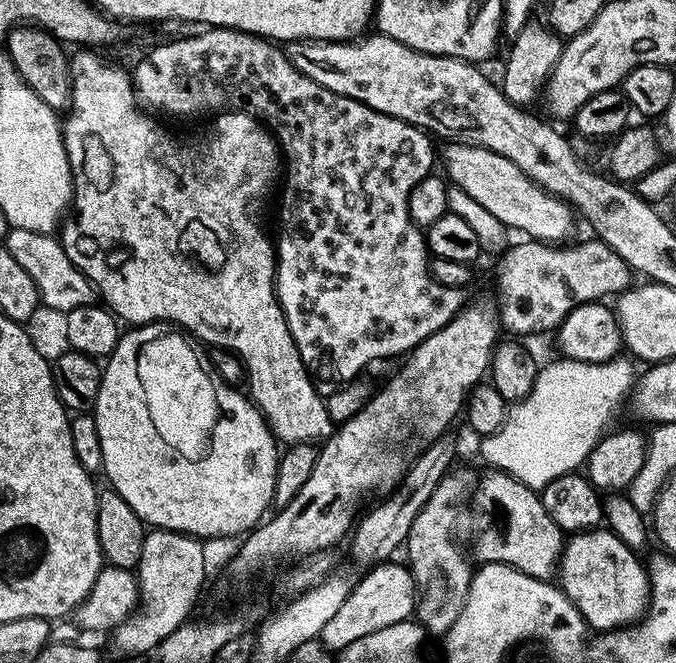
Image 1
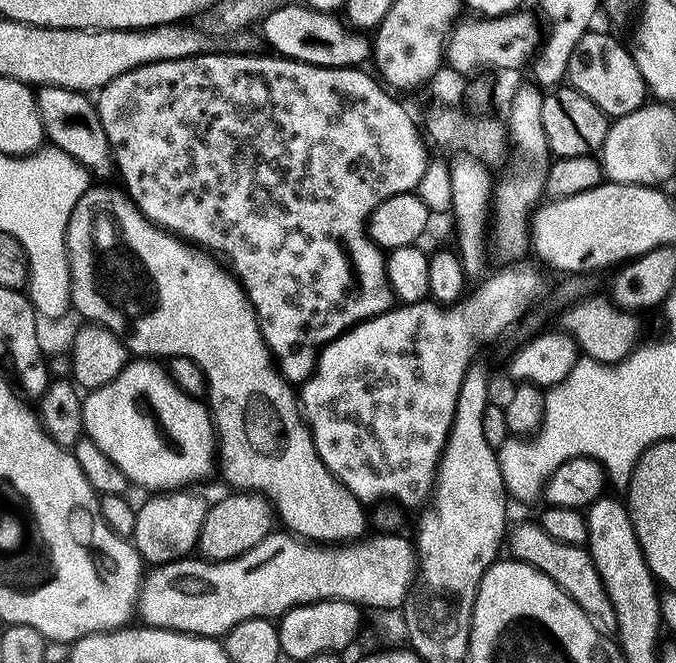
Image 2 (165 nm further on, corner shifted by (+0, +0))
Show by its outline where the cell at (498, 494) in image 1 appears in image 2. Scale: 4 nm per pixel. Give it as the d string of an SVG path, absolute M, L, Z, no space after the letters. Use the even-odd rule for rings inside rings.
M536 522L520 524L516 529L513 527L506 544L507 547L512 547L511 555L515 559L521 560L523 564L534 565L539 572L546 574L546 578L553 580L588 615L590 622L594 622L594 630L598 630L598 634L609 638L617 635L618 621L615 617L614 606L611 605L606 588L602 584L602 578L595 569L587 547L579 544L567 544L559 541L558 538L552 538Z

